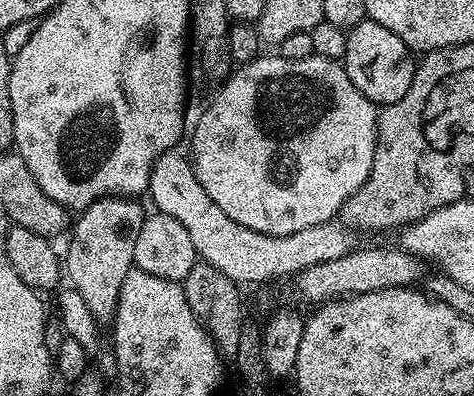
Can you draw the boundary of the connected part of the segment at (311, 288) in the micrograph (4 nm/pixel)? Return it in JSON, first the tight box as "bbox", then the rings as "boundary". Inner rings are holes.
{"bbox":[295,247,426,305],"boundary":[[[365,247],[349,251],[343,257],[339,257],[335,261],[323,261],[319,265],[311,265],[306,271],[302,271],[296,276],[295,283],[301,290],[301,295],[307,302],[312,305],[320,305],[328,303],[331,299],[339,299],[351,295],[362,295],[363,293],[371,293],[372,291],[382,291],[388,287],[413,287],[425,275],[426,264],[418,259],[416,255],[412,255],[410,251],[394,247]]]}

